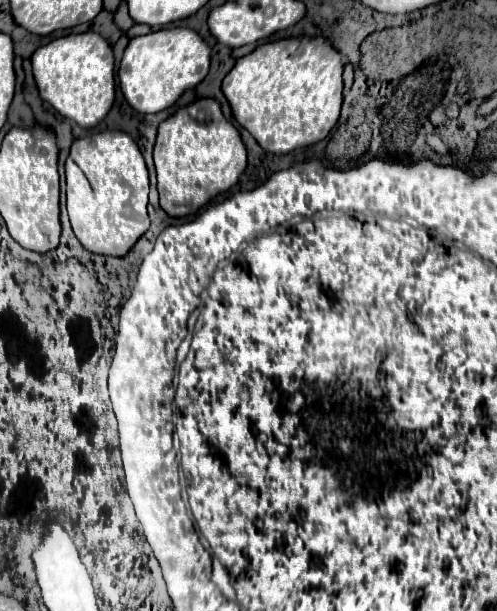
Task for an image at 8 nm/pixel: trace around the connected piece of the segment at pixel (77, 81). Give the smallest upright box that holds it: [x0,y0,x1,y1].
[32,33,114,129]

